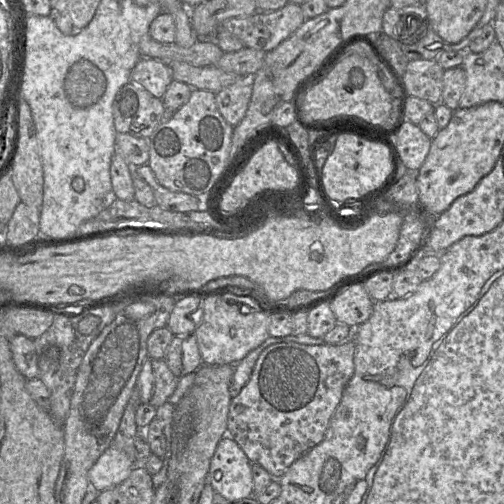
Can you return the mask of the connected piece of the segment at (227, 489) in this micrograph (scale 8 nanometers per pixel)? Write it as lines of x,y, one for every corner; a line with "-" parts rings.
228,434
211,459
207,482
231,503
253,495
252,462

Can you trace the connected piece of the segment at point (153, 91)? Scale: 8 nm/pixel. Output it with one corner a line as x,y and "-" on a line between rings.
141,57
130,74
130,80
148,91
152,96
162,99
172,82
170,68
163,62

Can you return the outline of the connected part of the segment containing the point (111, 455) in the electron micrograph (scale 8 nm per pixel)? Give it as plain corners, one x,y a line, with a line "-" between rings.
114,445
106,449
88,472
90,488
101,492
125,481
135,467
128,455

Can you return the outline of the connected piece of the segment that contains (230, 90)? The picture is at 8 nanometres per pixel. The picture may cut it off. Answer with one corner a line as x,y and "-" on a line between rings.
243,77
215,94
217,109
224,120
235,127
244,118
252,94
252,77

